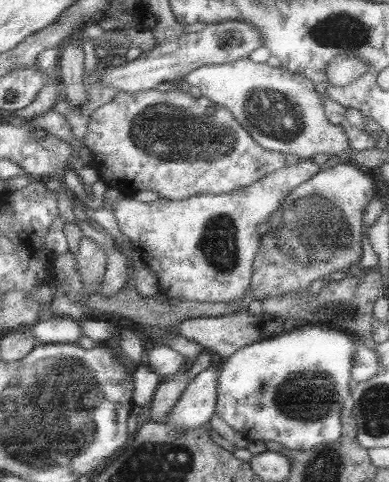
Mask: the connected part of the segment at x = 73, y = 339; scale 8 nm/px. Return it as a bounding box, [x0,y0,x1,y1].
[30,316,84,345]

